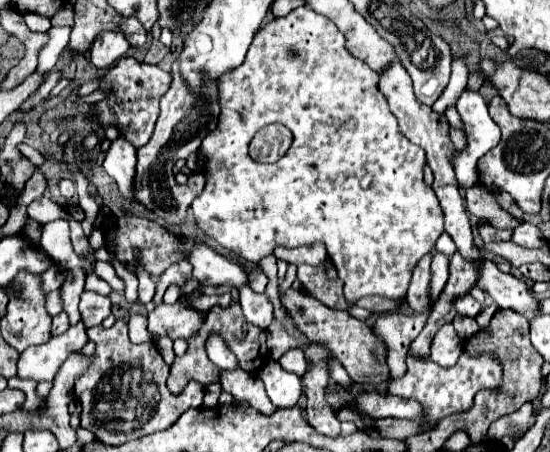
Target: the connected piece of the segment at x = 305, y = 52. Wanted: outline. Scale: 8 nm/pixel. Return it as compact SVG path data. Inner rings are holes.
M308 5L296 8L285 17L273 19L271 23L267 23L263 29L257 31L257 35L253 37L251 45L249 45L245 61L219 79L219 91L221 91L221 99L219 99L221 101L221 115L219 115L217 129L211 131L201 143L201 151L207 153L207 161L205 161L207 183L205 183L203 193L199 197L195 197L195 201L191 203L191 209L195 213L199 229L211 241L223 245L225 249L237 253L239 257L243 257L245 261L251 261L251 263L259 263L263 257L271 255L273 249L279 245L299 247L299 245L325 243L327 253L333 259L333 265L339 273L339 279L345 283L345 299L347 301L355 303L357 299L367 297L367 295L381 295L381 297L389 297L389 299L405 297L415 265L419 263L419 259L423 255L435 251L435 243L437 243L439 235L445 231L443 211L439 207L439 201L437 201L433 189L423 183L423 167L427 163L423 157L423 149L419 149L417 145L407 141L407 137L403 137L395 117L391 117L391 111L387 109L387 99L379 91L379 75L365 61L351 57L351 53L345 49L345 37L339 33L339 29L327 17L314 12ZM269 123L281 123L281 125L289 127L289 131L293 131L293 143L291 143L289 151L285 153L285 157L281 157L277 163L263 165L263 163L255 163L249 157L247 147L249 147L249 141L253 139L253 135ZM365 175L373 177L369 189L359 187L359 183Z

